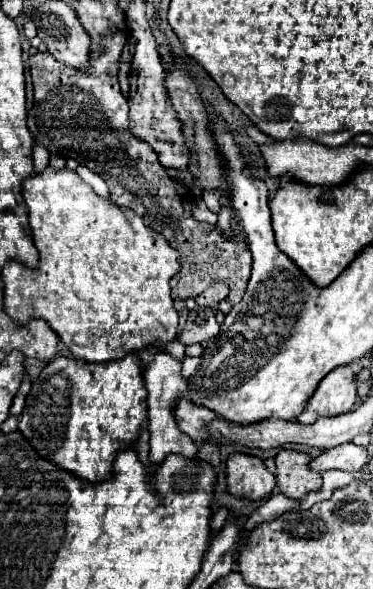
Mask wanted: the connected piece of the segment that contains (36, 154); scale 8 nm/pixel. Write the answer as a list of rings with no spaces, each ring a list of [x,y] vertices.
[[[35,145],[33,147],[33,161],[35,161],[35,173],[39,173],[41,169],[45,169],[49,165],[49,151],[43,145]]]

